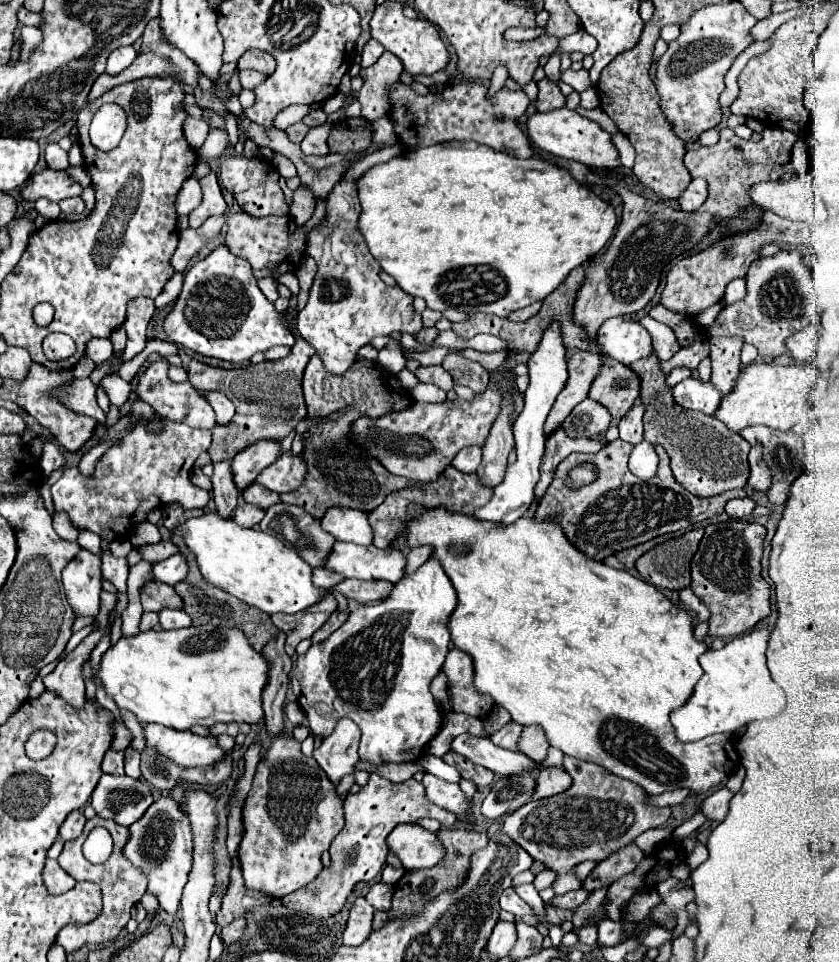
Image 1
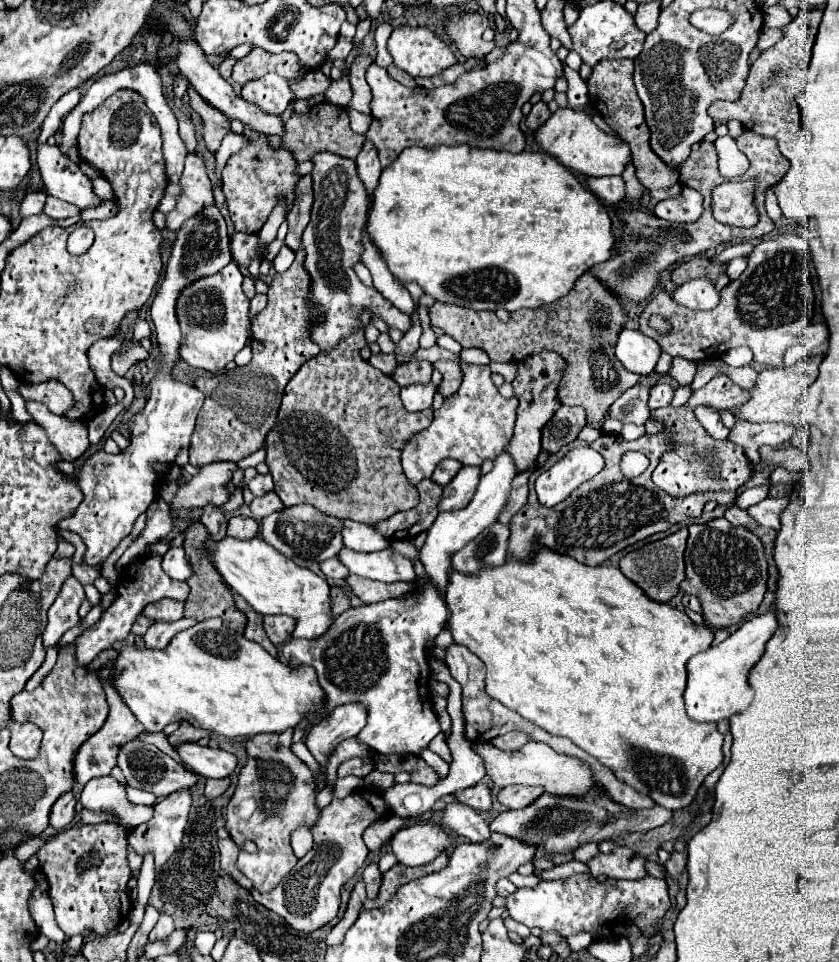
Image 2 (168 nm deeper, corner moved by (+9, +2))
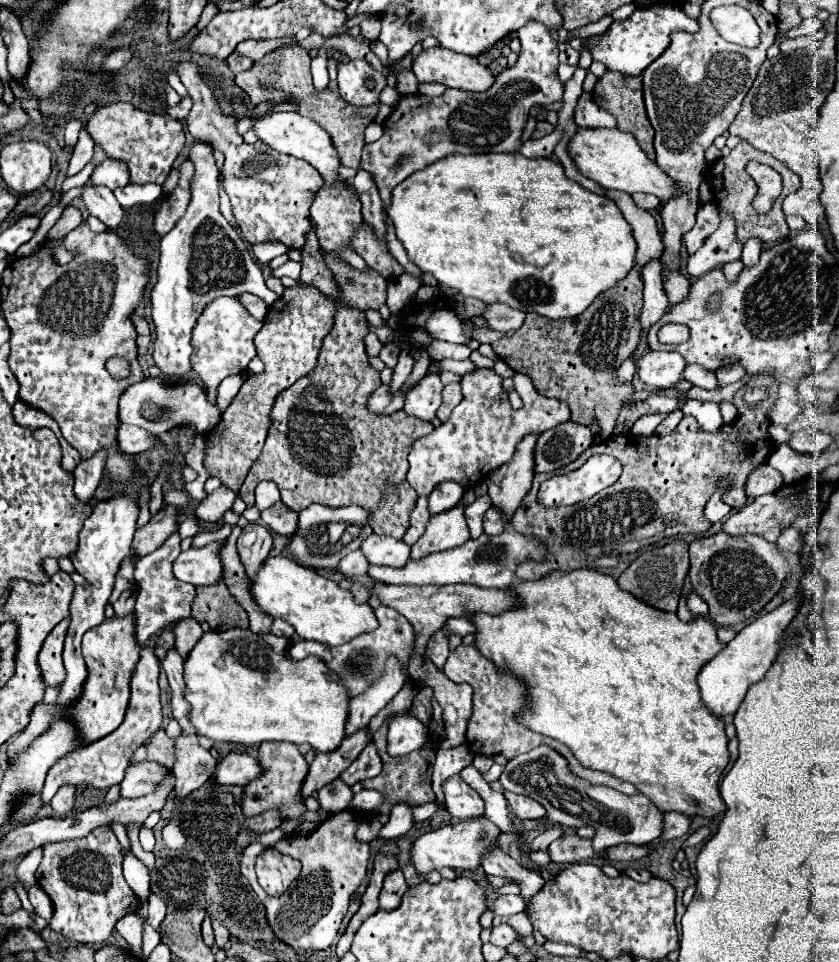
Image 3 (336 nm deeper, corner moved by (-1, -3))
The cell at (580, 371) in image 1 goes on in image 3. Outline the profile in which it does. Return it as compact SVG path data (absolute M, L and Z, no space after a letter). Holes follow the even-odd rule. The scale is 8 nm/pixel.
M538 433L526 435L518 443L512 461L492 471L486 477L488 495L492 499L492 505L496 505L508 519L532 485L534 465L536 465L534 463L536 441L538 441Z

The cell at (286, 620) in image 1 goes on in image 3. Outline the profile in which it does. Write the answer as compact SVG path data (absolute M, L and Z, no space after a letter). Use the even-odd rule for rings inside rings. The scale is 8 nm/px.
M274 619L272 623L272 635L284 635L284 637L292 637L294 635L294 627L282 619Z

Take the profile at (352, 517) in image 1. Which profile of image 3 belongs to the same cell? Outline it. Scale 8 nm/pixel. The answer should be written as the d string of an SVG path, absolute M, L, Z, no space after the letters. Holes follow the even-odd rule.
M372 533L362 541L360 551L374 565L400 567L400 565L406 565L406 561L410 559L410 547L402 539L376 535L376 533Z

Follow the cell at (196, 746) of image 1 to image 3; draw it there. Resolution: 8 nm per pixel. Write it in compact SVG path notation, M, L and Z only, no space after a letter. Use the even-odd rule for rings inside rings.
M228 753L216 763L214 779L220 785L246 785L246 781L260 775L260 765L248 753Z

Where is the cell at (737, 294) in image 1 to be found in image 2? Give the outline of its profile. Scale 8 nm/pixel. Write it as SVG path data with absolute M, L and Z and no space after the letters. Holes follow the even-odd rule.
M734 258L730 264L728 264L728 276L730 276L730 280L736 280L742 272L744 272L744 268L746 268L746 258Z

